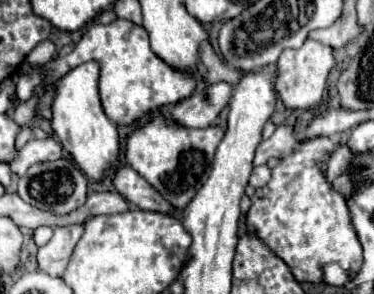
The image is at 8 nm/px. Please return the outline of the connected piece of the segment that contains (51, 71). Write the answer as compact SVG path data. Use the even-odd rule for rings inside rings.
M117 19L109 25L93 23L83 33L81 41L75 45L75 49L69 55L53 57L45 65L39 65L43 71L43 91L39 93L39 117L51 119L51 105L57 93L57 83L63 75L67 75L71 69L75 69L81 63L97 61L99 63L99 97L105 115L115 125L133 125L151 113L159 111L161 107L175 105L181 99L187 99L197 79L191 73L175 71L167 63L163 63L149 47L149 37L143 27L137 27L135 23L127 19Z

